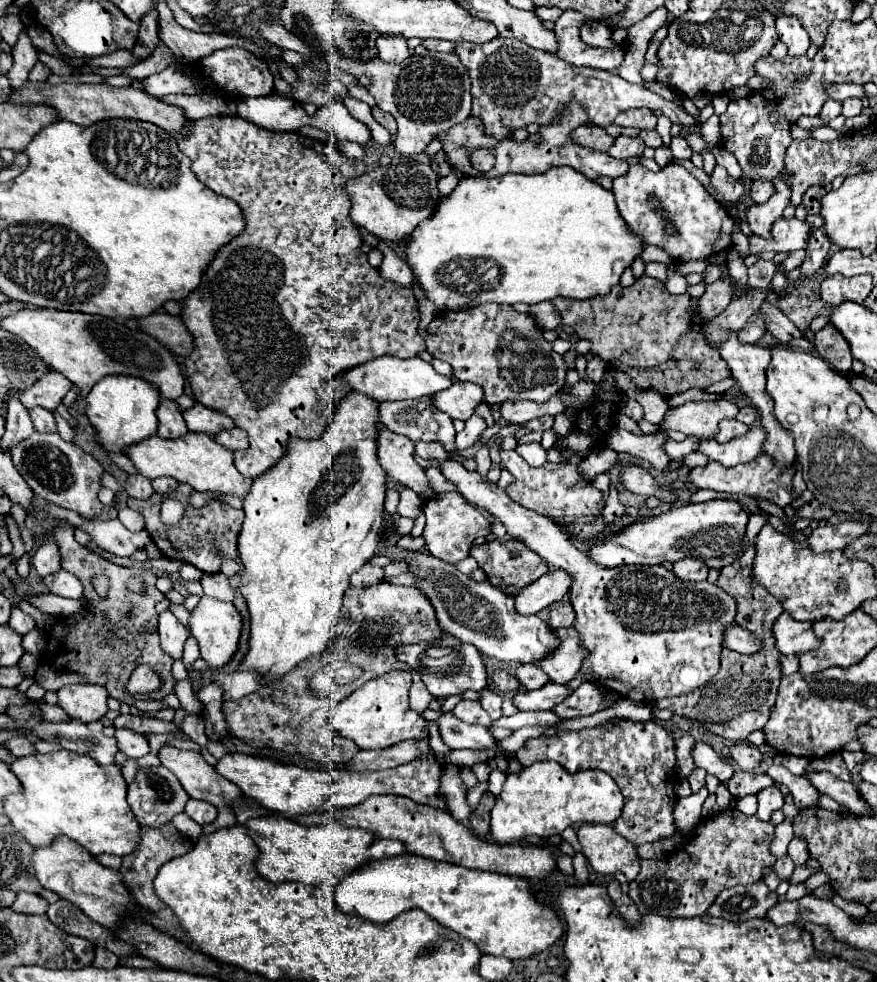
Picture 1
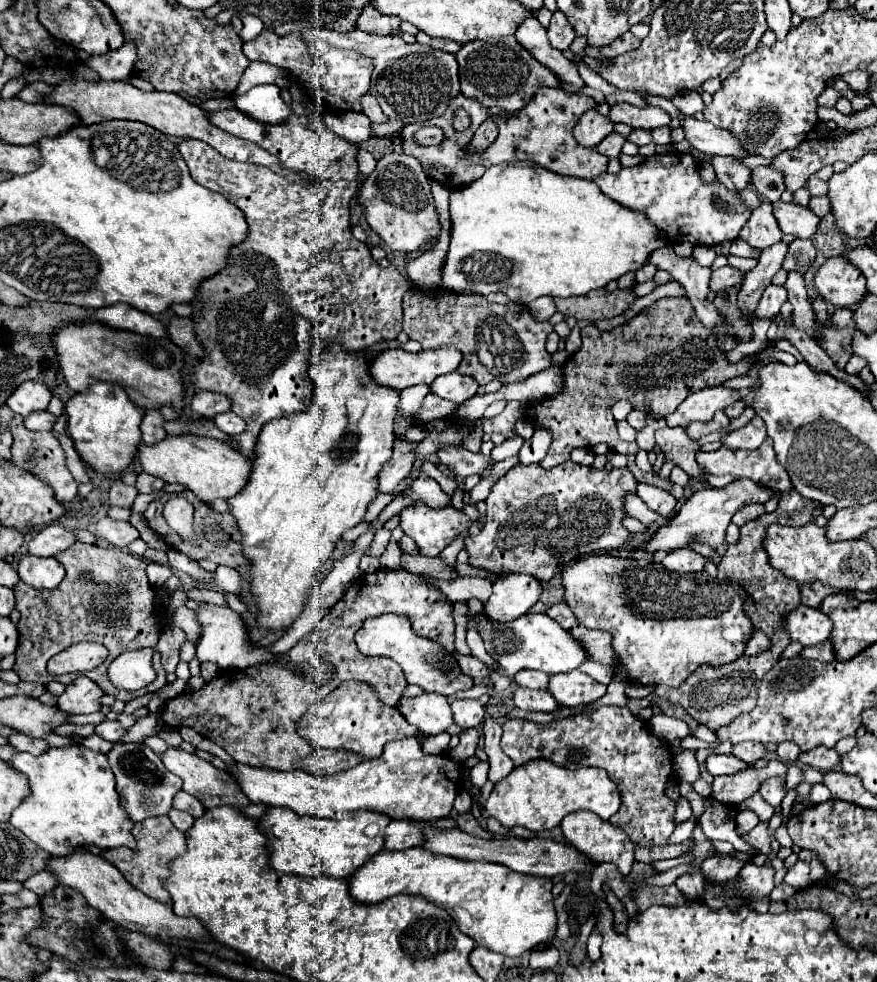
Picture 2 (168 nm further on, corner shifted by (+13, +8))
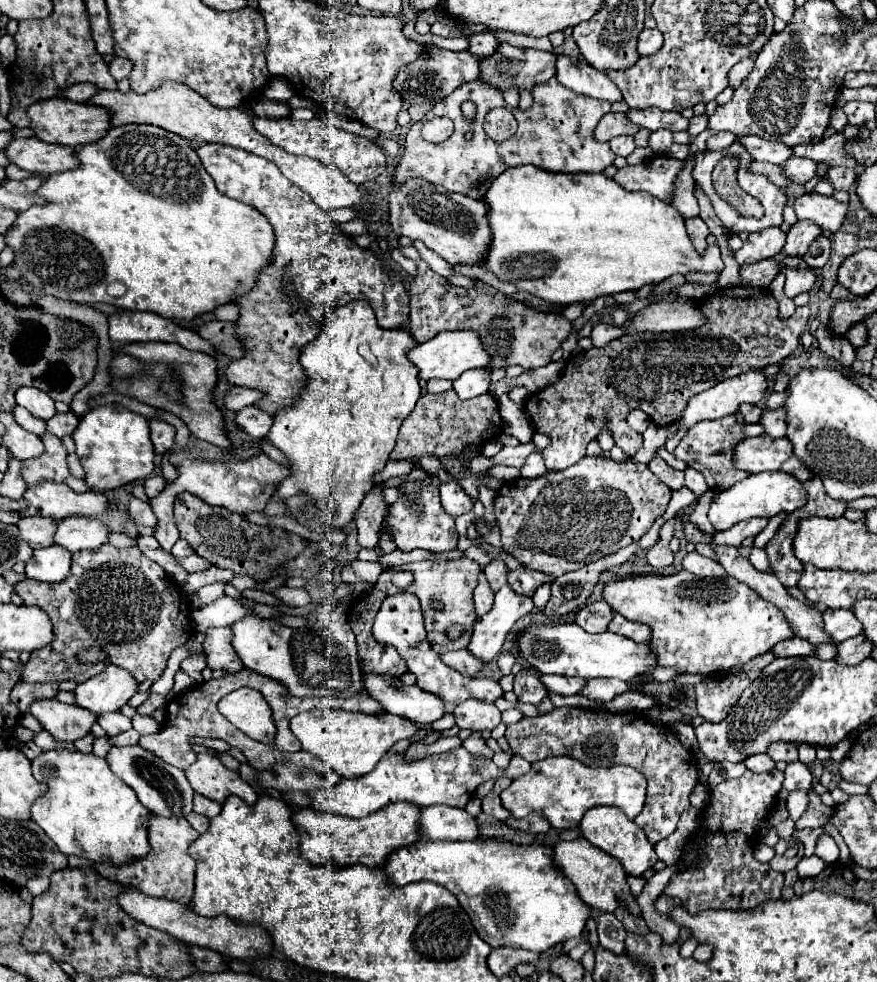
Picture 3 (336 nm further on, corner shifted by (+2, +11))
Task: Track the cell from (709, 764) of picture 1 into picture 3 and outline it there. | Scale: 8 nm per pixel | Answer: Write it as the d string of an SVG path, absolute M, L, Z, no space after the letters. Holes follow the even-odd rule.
M764 753L746 757L746 759L744 759L744 765L746 765L750 771L754 771L754 773L764 773L764 771L774 769L774 761L770 761L770 757L764 755Z

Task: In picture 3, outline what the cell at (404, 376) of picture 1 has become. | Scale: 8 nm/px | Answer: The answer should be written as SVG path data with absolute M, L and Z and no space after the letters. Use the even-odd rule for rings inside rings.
M444 331L442 335L436 335L434 339L410 349L408 359L418 367L418 379L420 381L456 379L468 369L486 367L490 361L488 353L480 345L480 337L474 331Z

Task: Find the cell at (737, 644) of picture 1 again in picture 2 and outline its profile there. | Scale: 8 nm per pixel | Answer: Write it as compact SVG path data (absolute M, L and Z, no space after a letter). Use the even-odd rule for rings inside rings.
M755 630L755 634L751 636L751 642L747 642L745 654L755 656L755 654L761 654L763 650L769 650L769 648L771 648L771 640L761 630Z

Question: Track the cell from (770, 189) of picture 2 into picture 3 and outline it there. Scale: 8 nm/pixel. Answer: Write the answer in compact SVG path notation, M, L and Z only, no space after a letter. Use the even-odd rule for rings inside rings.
M790 157L784 165L784 175L790 179L790 183L806 183L816 175L816 163L812 159L798 159L798 157Z

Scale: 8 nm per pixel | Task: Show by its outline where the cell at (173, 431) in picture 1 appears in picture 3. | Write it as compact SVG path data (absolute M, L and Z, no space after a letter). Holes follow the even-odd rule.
M156 419L156 421L150 421L150 437L156 453L166 453L174 445L176 429L170 423Z

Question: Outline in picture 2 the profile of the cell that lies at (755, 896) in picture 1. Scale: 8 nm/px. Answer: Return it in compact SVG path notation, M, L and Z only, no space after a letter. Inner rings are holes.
M747 862L745 868L739 872L741 882L739 882L739 896L749 896L749 898L761 898L769 896L773 890L773 876L775 868L771 864L767 866L757 866L753 862Z

